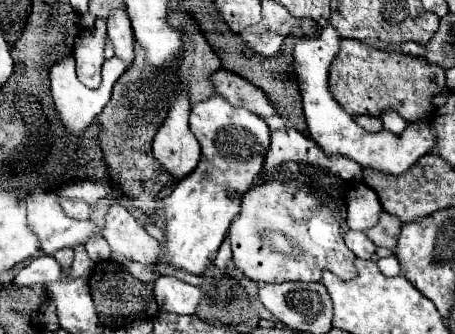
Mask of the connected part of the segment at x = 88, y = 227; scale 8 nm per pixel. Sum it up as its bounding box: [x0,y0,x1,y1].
[27,190,103,256]

